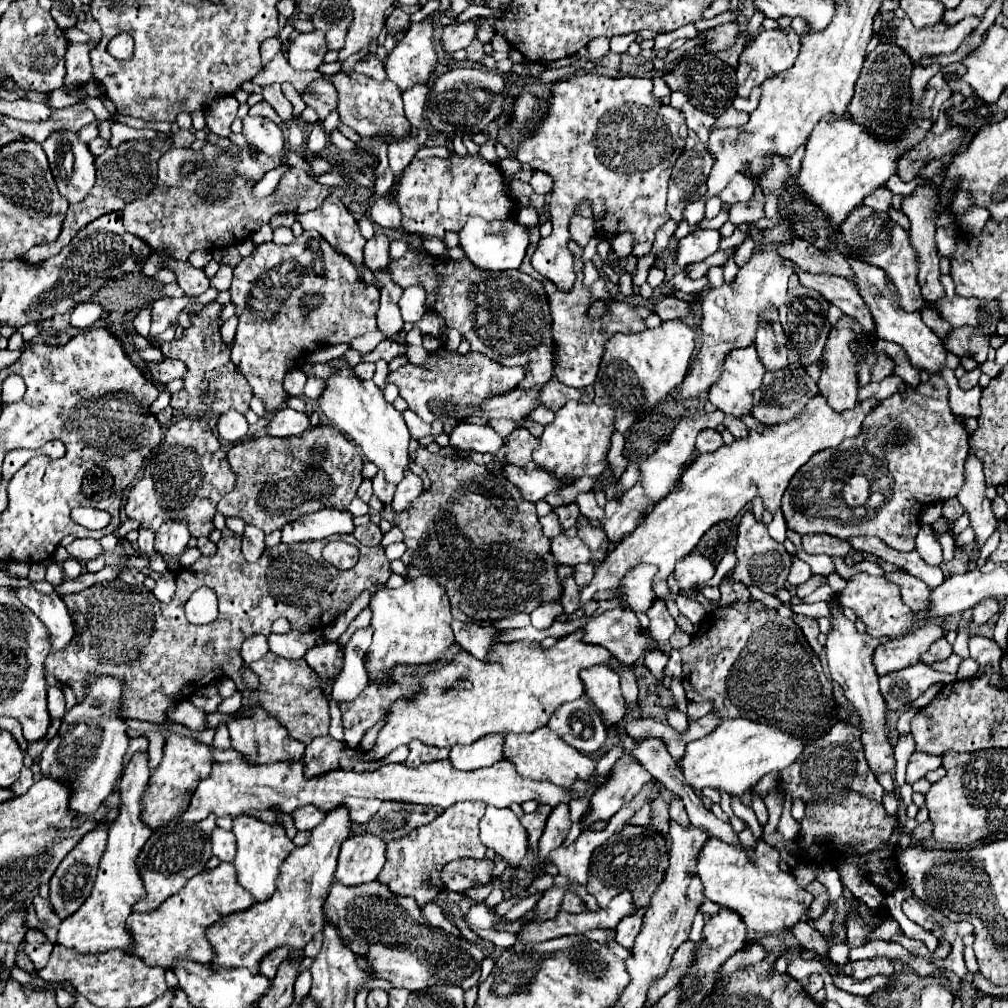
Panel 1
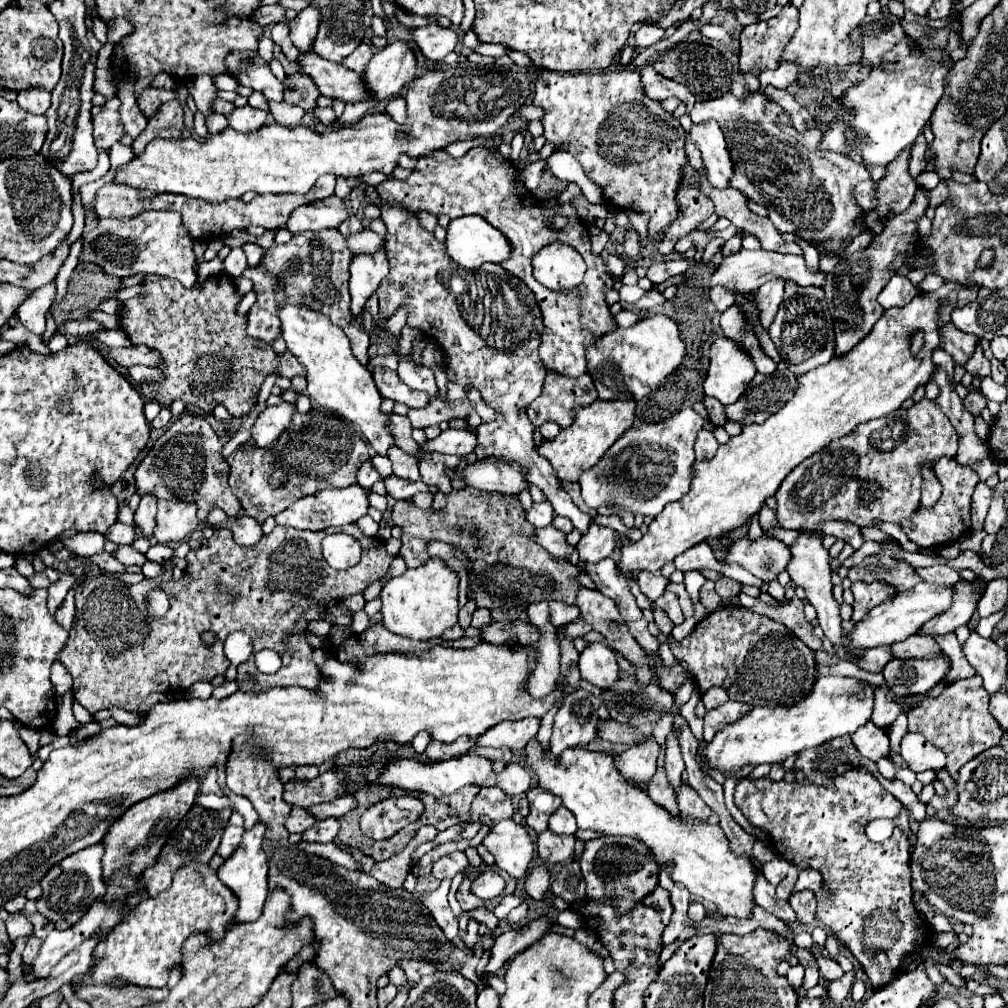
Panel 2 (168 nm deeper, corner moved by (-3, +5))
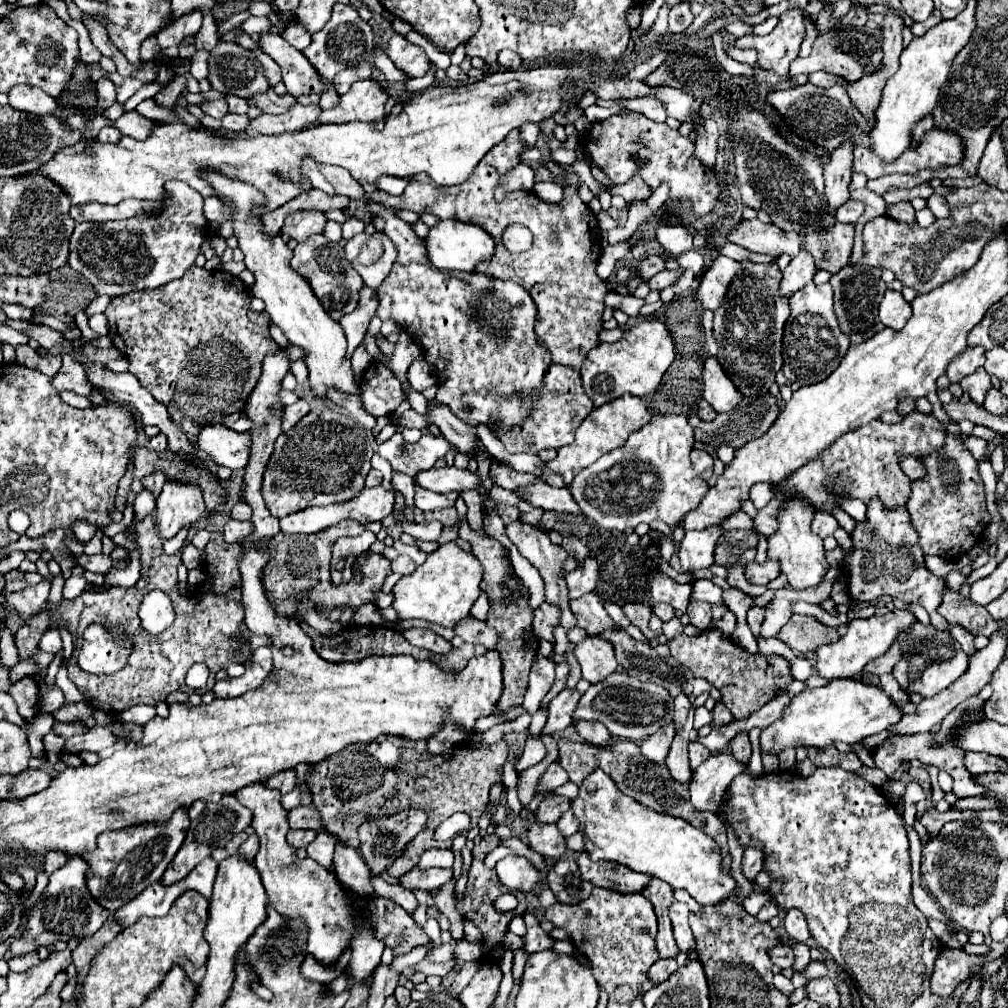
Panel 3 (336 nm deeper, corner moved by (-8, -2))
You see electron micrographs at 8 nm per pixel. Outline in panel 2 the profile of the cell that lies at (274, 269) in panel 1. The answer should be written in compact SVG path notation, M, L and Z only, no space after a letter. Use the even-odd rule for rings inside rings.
M339 230L301 232L295 234L287 244L273 244L271 248L267 248L261 264L245 270L245 276L253 282L253 292L257 294L257 302L247 314L247 338L273 346L273 342L281 338L281 320L277 310L285 306L285 302L289 302L329 316L329 320L339 326L351 340L353 356L357 356L357 360L365 360L367 364L369 332L363 328L363 314L353 318L349 306L347 288L351 260L353 254L345 250L345 238Z

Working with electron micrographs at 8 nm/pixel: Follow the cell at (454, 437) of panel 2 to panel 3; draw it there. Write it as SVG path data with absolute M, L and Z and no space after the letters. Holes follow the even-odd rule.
M396 433L392 439L378 447L378 453L390 461L394 471L414 477L418 471L430 469L438 459L446 455L448 449L452 449L452 445L442 435L422 435L420 441L408 443L400 433Z

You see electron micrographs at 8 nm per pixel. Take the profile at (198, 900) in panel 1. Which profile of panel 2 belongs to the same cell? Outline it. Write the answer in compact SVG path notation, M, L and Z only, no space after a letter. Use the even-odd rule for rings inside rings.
M193 862L179 868L169 890L155 898L145 898L121 926L115 926L111 934L97 944L93 952L93 982L105 984L121 978L137 986L165 986L173 966L181 964L181 946L185 938L189 938L191 932L201 930L219 940L233 922L237 906L237 896L217 878L217 870L209 864Z

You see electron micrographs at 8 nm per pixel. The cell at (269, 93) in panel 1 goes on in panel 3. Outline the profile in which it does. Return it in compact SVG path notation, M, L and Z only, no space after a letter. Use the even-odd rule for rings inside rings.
M218 41L208 57L208 81L212 89L236 97L252 97L268 91L260 61L236 43Z

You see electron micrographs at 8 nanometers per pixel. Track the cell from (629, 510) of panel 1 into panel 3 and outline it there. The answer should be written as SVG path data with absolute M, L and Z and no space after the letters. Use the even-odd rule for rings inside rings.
M588 557L584 565L576 567L566 575L566 585L568 585L568 599L580 599L582 595L594 591L598 581L598 563L596 559Z

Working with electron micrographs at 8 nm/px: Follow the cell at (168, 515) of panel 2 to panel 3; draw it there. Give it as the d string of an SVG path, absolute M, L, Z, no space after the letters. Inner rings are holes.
M166 479L156 501L154 517L162 539L174 537L182 527L192 527L206 515L206 505L198 485L182 485L182 481Z

